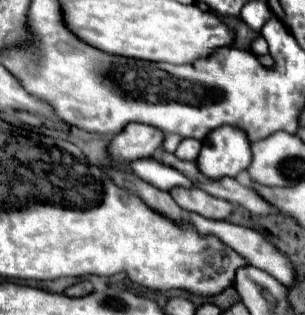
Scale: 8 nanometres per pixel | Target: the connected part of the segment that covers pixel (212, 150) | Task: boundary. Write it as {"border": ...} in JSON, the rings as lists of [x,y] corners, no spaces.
{"border":[[[220,126],[204,138],[196,164],[204,176],[220,180],[226,176],[236,178],[248,168],[250,160],[252,154],[246,134],[234,126]]]}

